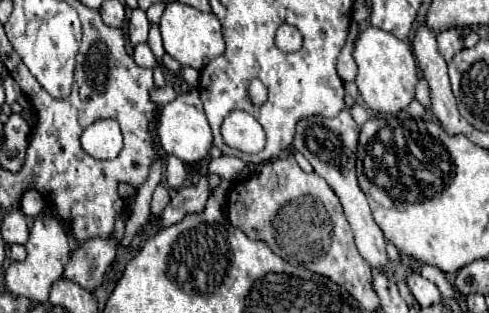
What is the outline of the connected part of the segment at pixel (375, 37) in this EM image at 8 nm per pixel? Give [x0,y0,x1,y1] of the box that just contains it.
[353,25,417,113]

